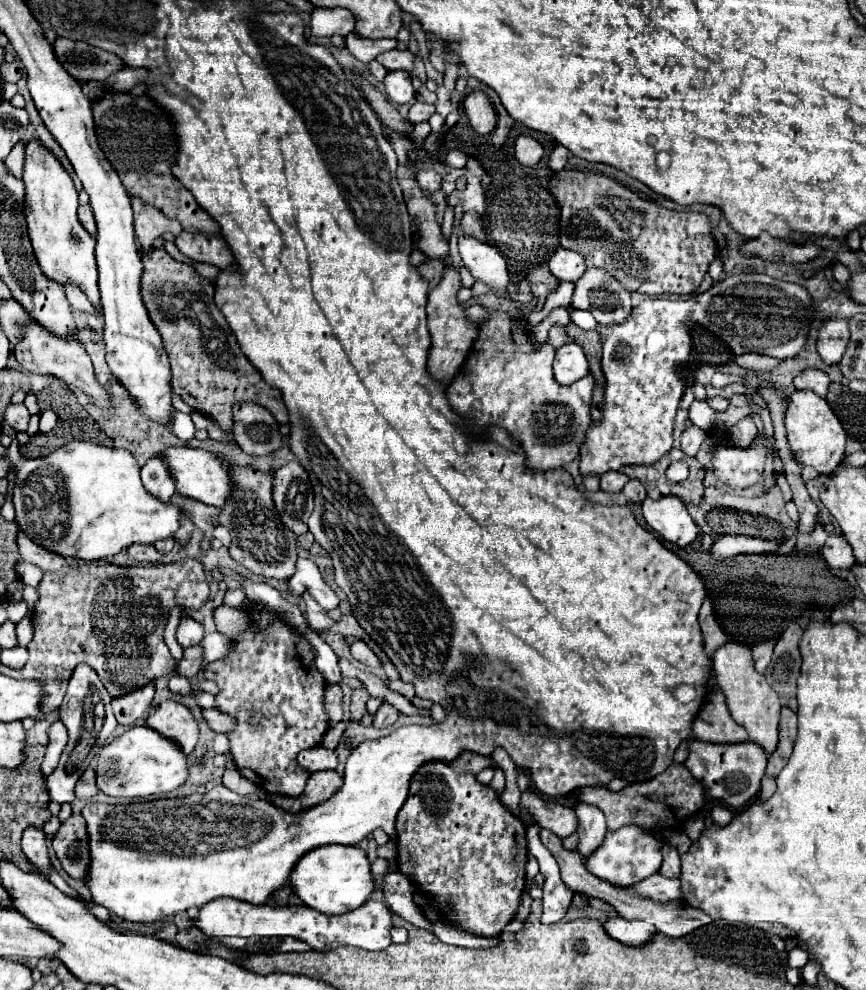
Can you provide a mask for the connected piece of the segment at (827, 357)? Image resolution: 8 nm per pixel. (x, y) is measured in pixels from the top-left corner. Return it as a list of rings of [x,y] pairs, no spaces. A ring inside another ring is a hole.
[[[830,318],[818,336],[818,354],[826,364],[840,364],[848,348],[848,320]]]

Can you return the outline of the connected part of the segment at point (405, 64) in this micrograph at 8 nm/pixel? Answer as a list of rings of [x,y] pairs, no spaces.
[[[390,50],[384,52],[380,56],[376,56],[376,60],[386,68],[386,70],[404,70],[404,72],[412,72],[414,68],[414,60],[416,56],[410,50]]]

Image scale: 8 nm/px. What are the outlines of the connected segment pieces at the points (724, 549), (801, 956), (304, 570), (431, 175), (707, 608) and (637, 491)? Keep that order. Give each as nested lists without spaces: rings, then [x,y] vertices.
[[[722,536],[712,542],[710,556],[712,560],[732,560],[732,556],[742,554],[762,554],[774,550],[782,540],[762,540],[752,536]]]
[[[796,946],[794,950],[790,950],[790,954],[788,954],[788,964],[790,964],[792,968],[796,968],[796,970],[802,970],[802,968],[806,966],[806,962],[808,962],[808,958],[806,958],[806,952],[802,952],[798,946]]]
[[[298,558],[296,572],[288,580],[288,584],[290,584],[290,590],[294,594],[302,596],[304,592],[308,592],[326,611],[336,608],[340,603],[340,599],[334,594],[334,590],[324,582],[318,566],[312,560]]]
[[[424,170],[424,172],[418,172],[416,174],[416,180],[420,184],[420,188],[426,192],[426,194],[434,194],[440,190],[440,184],[442,184],[442,178],[438,172],[434,170]]]
[[[704,600],[702,608],[700,608],[698,622],[700,622],[700,628],[702,628],[702,636],[704,636],[704,652],[708,656],[712,656],[716,652],[716,648],[726,644],[726,634],[722,632],[722,628],[714,620],[714,612],[712,612],[712,602],[710,600]]]
[[[630,480],[630,482],[622,488],[622,494],[624,494],[630,502],[636,502],[636,504],[640,504],[640,502],[646,500],[646,490],[644,490],[644,486],[642,486],[638,480]]]

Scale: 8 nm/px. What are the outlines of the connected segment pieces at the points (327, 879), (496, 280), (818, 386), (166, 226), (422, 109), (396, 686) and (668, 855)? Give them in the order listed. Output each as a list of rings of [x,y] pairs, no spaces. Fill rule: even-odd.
[[[340,844],[320,846],[302,856],[302,860],[296,864],[290,876],[290,886],[306,906],[324,914],[344,914],[348,910],[356,910],[364,902],[368,902],[376,890],[366,852],[358,846]]]
[[[454,226],[454,234],[458,234],[460,238],[460,256],[474,280],[484,282],[486,286],[490,286],[490,290],[508,292],[510,272],[504,256],[490,244],[464,234],[460,226]]]
[[[810,368],[810,370],[804,370],[802,374],[796,376],[794,386],[796,386],[798,390],[812,390],[812,392],[816,392],[820,398],[826,398],[828,386],[830,386],[830,378],[828,378],[826,372],[816,370],[816,368]]]
[[[132,198],[132,210],[134,210],[134,232],[144,248],[150,248],[156,238],[174,232],[174,226],[180,228],[180,224],[166,220],[162,212],[154,212],[154,206],[142,202],[140,198]],[[154,216],[162,216],[162,218],[154,218]]]
[[[416,102],[416,104],[410,108],[410,112],[408,112],[408,120],[410,120],[412,124],[418,124],[418,122],[426,122],[432,114],[434,114],[434,106]]]
[[[400,678],[398,680],[392,680],[392,682],[388,682],[386,684],[388,688],[392,688],[392,690],[396,690],[396,692],[400,692],[402,696],[406,696],[408,700],[412,700],[414,698],[414,684],[410,684],[410,682],[402,682]]]
[[[664,844],[662,856],[664,856],[664,862],[662,862],[660,874],[666,878],[678,878],[680,876],[680,854],[678,854],[678,850],[670,844]]]

